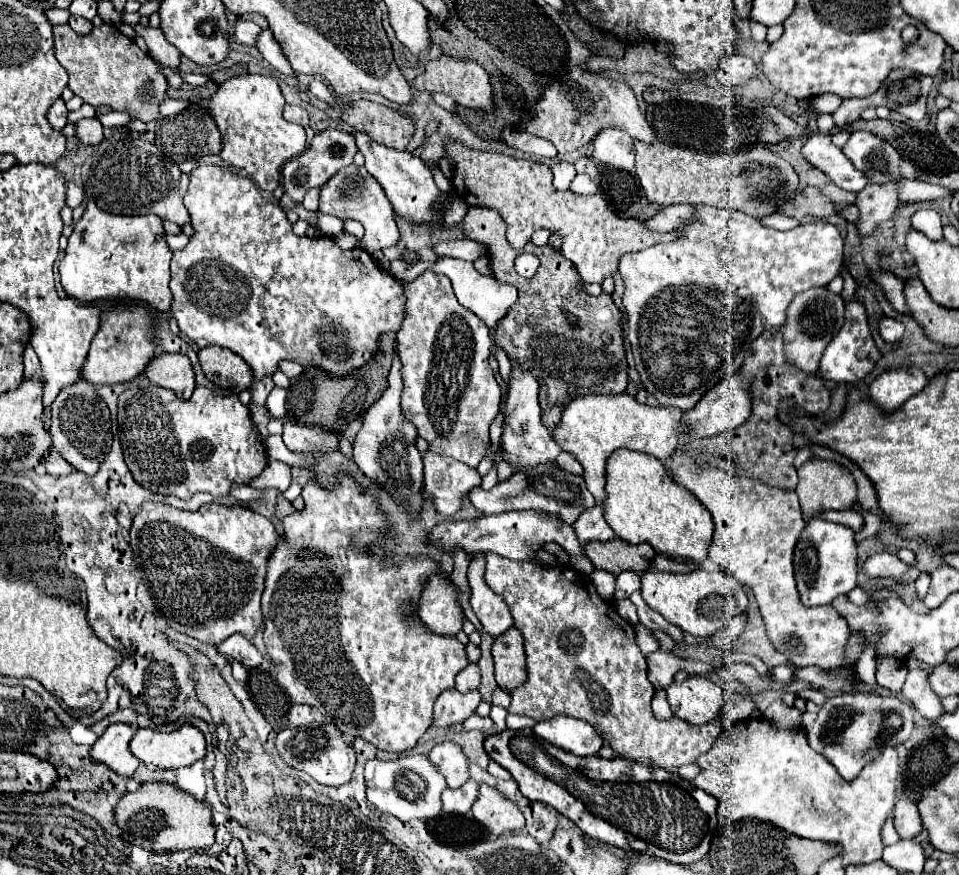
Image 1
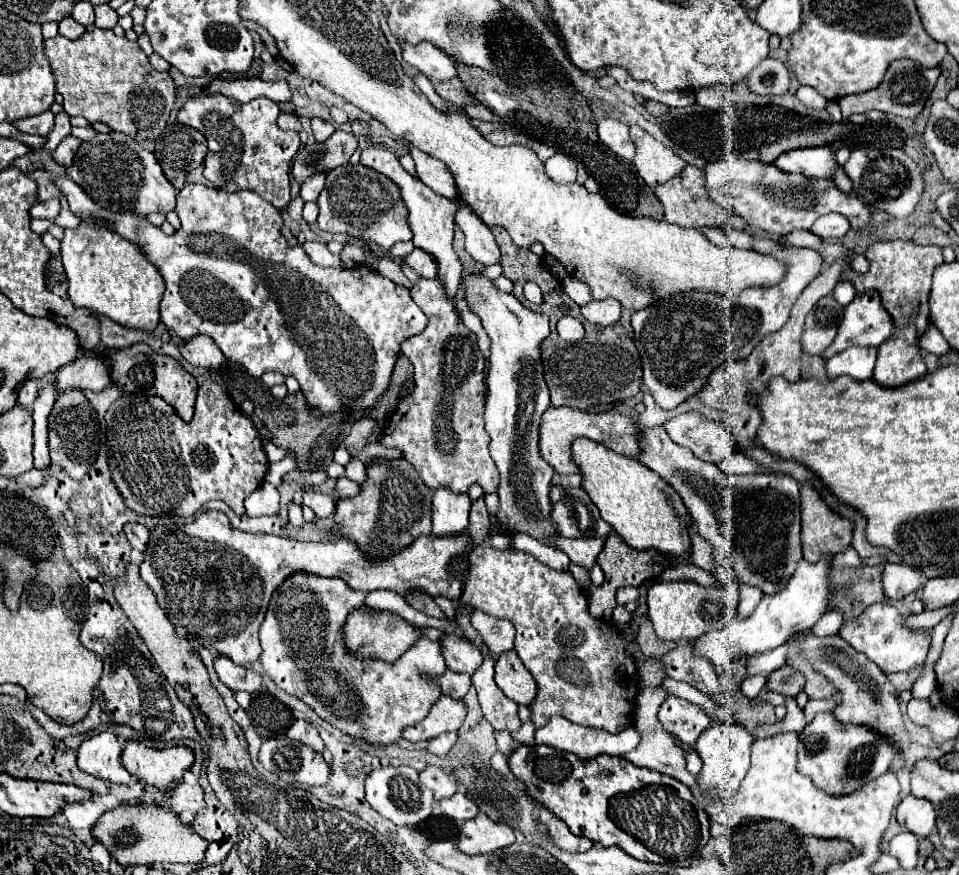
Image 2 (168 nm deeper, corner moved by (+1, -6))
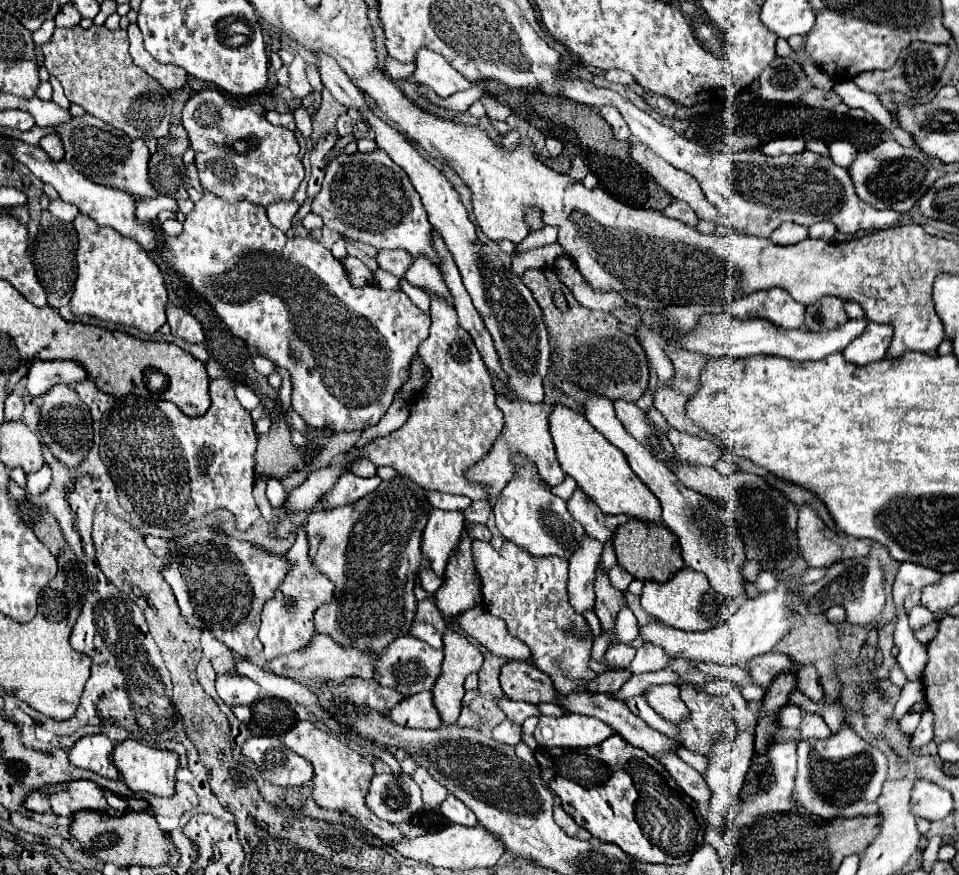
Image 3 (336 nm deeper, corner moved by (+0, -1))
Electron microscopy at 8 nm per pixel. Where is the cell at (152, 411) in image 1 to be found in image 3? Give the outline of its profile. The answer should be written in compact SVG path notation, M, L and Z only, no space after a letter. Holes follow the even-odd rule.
M211 380L209 392L211 408L199 418L181 414L167 400L145 400L137 396L115 400L105 412L101 424L101 460L107 464L115 486L125 494L125 498L131 502L133 510L145 524L161 528L181 528L219 508L225 508L233 514L237 530L247 530L257 520L261 520L261 512L253 498L253 454L257 446L257 434L251 414L235 398L235 386L231 380Z

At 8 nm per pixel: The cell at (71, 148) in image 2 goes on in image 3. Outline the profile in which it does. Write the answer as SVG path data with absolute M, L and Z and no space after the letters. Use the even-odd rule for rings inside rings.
M47 134L41 138L39 146L51 156L51 160L61 160L63 158L63 144L57 134Z

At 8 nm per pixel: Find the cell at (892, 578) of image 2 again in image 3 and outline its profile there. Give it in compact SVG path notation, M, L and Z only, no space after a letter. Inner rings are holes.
M903 562L897 572L895 584L893 584L893 600L895 600L897 608L901 610L903 598L907 594L921 590L929 584L935 584L937 580L941 580L941 574L937 570L931 570L931 568L919 566L919 564L911 564L911 562Z

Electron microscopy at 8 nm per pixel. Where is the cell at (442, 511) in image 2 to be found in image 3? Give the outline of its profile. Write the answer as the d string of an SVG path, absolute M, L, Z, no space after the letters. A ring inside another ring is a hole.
M431 510L429 514L421 540L421 554L441 580L445 580L449 558L457 552L457 544L461 542L463 522L465 518L459 510Z

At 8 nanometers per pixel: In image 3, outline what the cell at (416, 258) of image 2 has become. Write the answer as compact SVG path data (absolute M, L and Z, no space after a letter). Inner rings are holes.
M383 250L383 252L379 252L377 256L375 256L375 260L377 260L377 264L383 268L383 270L387 270L387 272L391 272L391 274L395 274L397 278L401 278L403 274L405 274L405 270L411 266L411 256L405 252L405 250Z

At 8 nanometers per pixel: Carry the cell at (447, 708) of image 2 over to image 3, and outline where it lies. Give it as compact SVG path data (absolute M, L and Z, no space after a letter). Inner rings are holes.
M419 692L407 696L401 704L395 704L395 708L391 708L391 720L409 728L439 728L443 724L437 708L433 706L431 692Z

